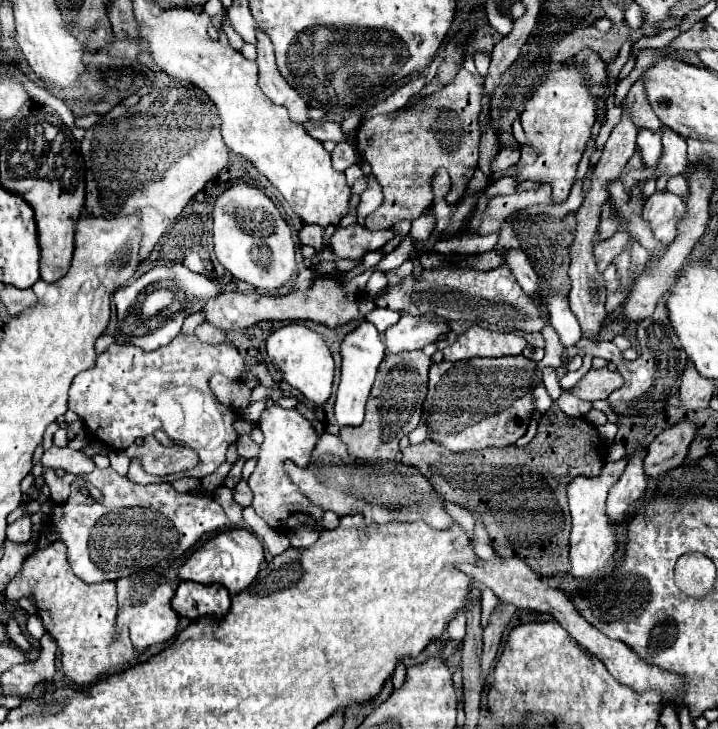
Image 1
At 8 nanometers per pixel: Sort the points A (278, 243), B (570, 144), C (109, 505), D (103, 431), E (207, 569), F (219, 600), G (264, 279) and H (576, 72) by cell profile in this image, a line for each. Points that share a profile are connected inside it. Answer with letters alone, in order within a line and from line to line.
A G
B H
C
D
E
F

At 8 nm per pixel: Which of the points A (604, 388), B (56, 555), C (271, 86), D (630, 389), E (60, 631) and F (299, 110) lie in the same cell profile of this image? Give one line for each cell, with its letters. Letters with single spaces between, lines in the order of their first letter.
A
B E
C F
D

